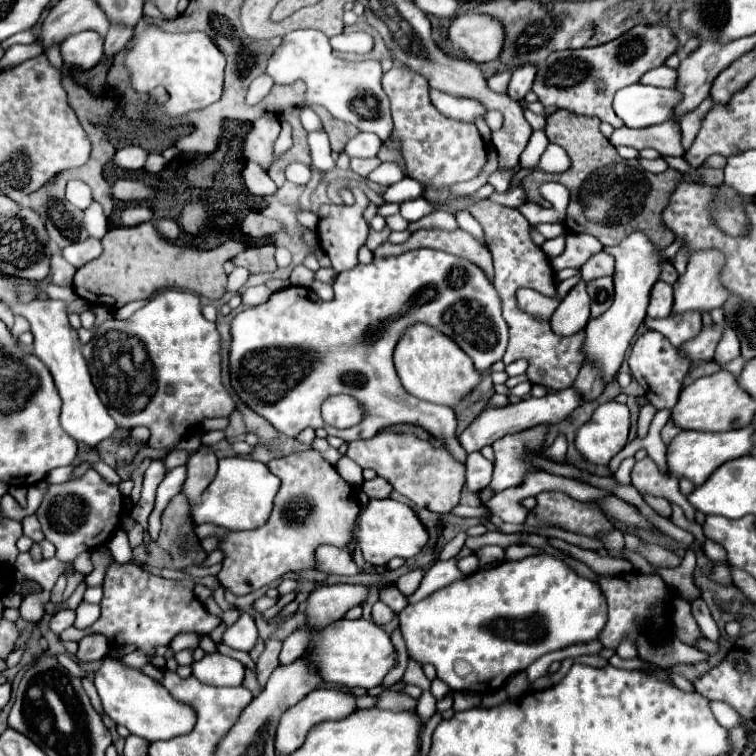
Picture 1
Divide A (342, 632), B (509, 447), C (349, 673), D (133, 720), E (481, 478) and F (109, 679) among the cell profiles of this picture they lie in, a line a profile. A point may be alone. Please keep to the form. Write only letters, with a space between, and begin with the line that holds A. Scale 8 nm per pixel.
A C
B
D F
E

